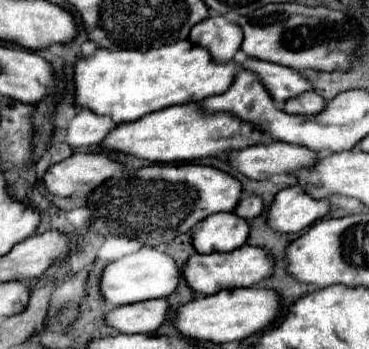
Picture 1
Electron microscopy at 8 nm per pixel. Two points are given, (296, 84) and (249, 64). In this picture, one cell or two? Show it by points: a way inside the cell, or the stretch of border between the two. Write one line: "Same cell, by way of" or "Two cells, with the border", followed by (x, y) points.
Same cell, by way of (281, 73)

